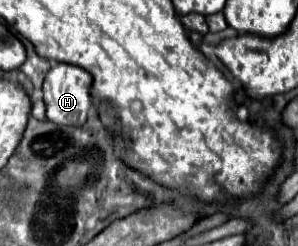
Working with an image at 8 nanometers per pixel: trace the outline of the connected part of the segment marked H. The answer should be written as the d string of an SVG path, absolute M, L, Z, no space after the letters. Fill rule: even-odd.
M54 63L44 79L46 117L56 125L82 127L92 107L92 75L78 65Z

